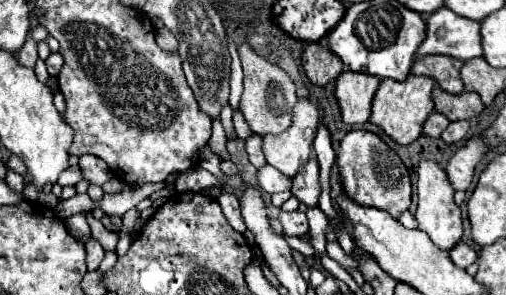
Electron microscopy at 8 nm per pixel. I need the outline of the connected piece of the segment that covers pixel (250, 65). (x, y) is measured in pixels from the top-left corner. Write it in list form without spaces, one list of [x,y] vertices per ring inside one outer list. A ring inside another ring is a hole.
[[[243,41],[239,45],[239,57],[241,57],[243,73],[245,73],[239,109],[245,115],[247,125],[257,135],[269,135],[269,133],[277,135],[277,133],[285,131],[291,125],[291,111],[293,111],[293,105],[297,101],[295,83],[291,81],[291,77],[281,67],[259,57],[247,41]]]

